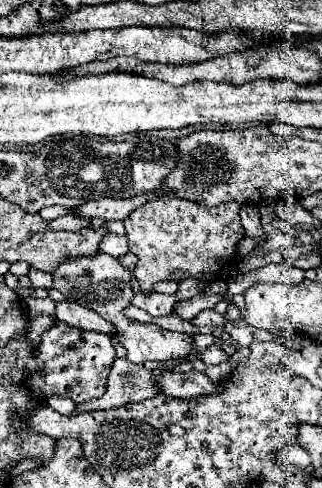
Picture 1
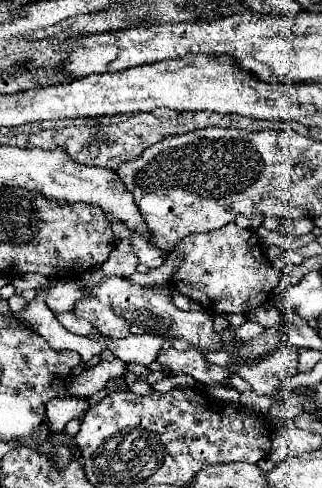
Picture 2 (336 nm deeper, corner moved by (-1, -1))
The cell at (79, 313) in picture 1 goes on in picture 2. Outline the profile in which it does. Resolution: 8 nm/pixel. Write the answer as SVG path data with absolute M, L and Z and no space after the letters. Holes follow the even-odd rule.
M175 348L161 350L155 362L165 366L171 374L187 374L193 376L197 382L205 384L215 384L215 382L225 384L225 380L229 378L225 366L209 364L199 350L185 350L185 352L179 352Z

